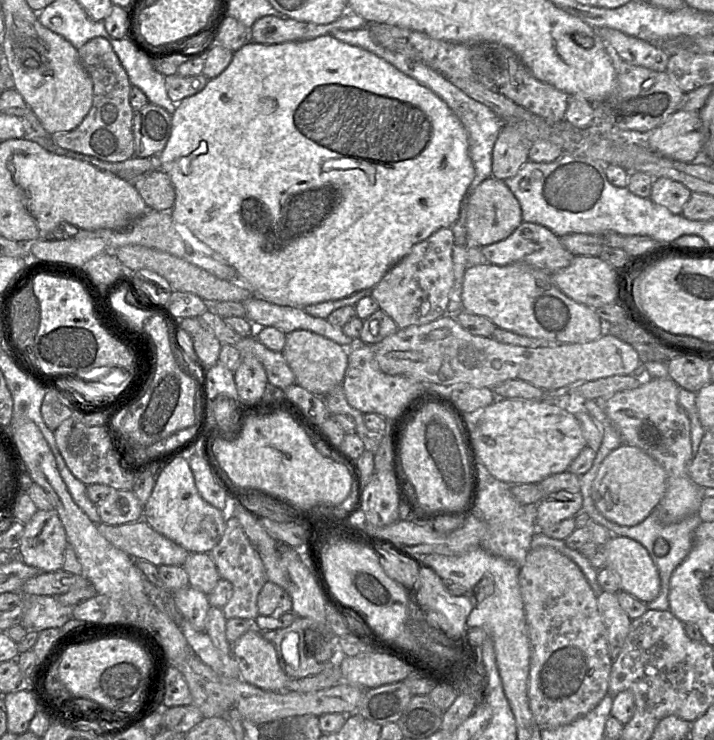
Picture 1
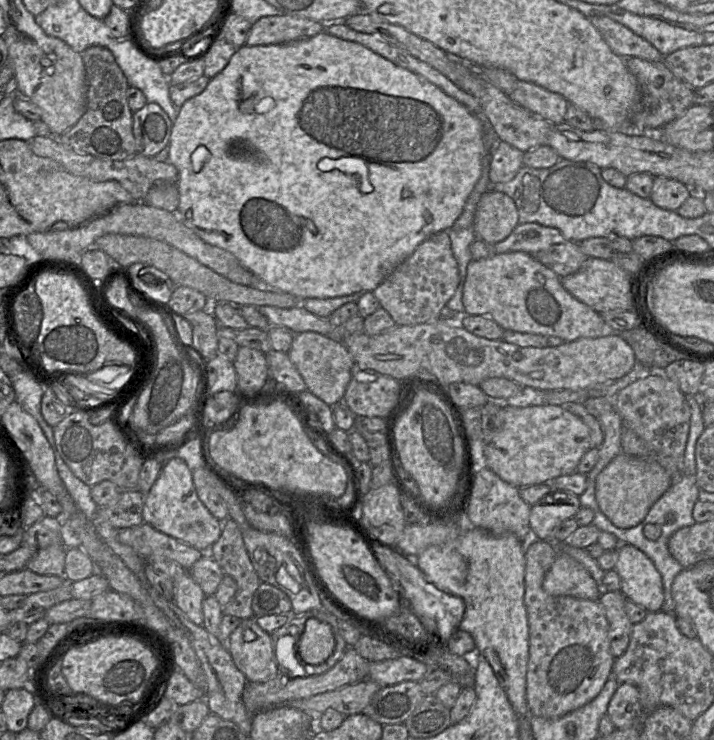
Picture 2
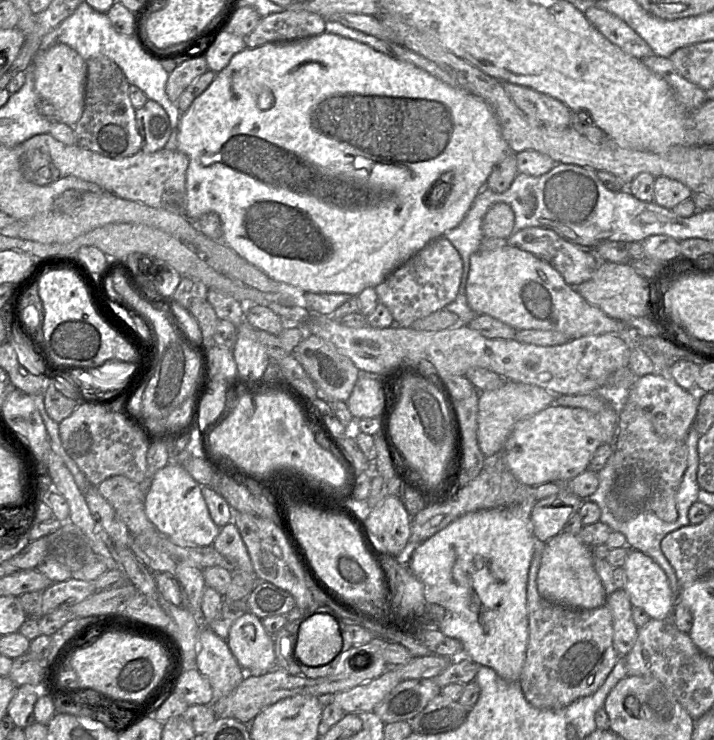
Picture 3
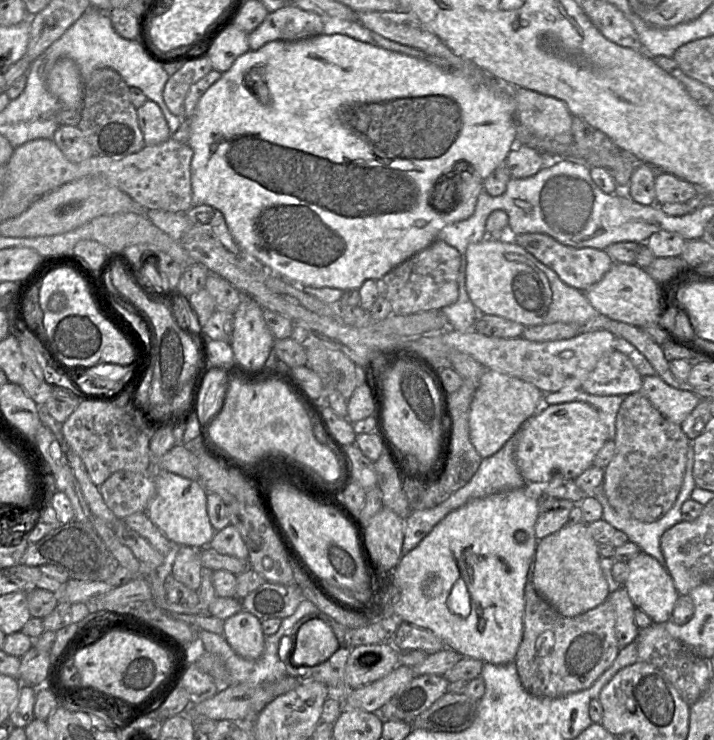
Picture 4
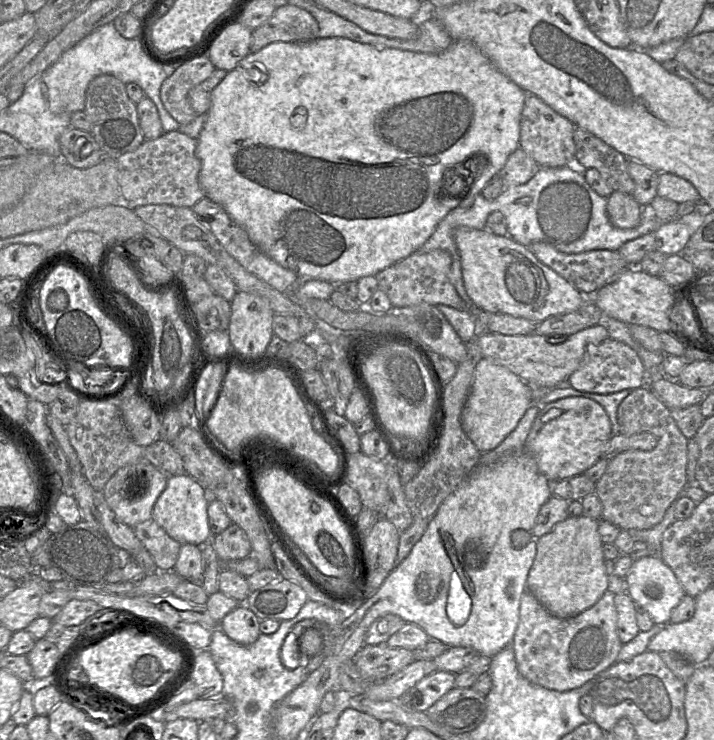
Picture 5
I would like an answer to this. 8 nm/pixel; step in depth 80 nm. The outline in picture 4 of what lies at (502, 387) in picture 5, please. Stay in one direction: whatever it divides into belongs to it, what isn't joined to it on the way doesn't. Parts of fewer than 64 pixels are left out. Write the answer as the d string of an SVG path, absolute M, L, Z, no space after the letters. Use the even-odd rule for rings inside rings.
M486 369L477 382L470 405L469 436L481 458L495 454L543 404L544 393L519 378Z

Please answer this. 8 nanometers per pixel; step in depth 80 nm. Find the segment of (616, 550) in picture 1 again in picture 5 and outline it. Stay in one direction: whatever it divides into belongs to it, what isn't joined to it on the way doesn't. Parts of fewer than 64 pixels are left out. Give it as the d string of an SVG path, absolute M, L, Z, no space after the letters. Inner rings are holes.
M658 555L634 560L625 578L626 592L637 607L644 608L655 624L669 623L672 610L679 604L685 591L674 572Z

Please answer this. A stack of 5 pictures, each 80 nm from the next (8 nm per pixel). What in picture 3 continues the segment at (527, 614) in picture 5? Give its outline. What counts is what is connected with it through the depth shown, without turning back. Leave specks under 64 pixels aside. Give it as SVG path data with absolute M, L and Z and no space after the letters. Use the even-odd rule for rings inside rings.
M534 536L526 589L529 636L519 684L533 707L557 710L593 694L605 682L619 654L613 643L612 614L606 604L595 609L573 609L552 603L539 594L537 575L544 548L545 543Z

